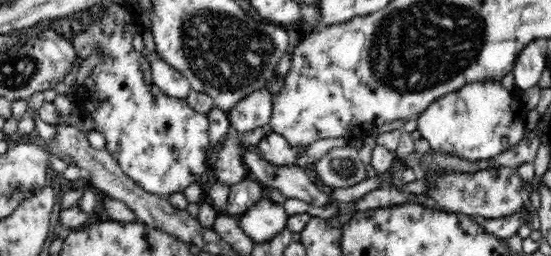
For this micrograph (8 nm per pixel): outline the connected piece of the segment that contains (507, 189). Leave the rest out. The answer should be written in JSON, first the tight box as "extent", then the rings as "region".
{"extent":[422,167,529,220],"region":[[[436,167],[426,169],[422,179],[427,186],[422,195],[429,198],[438,209],[449,213],[494,220],[515,215],[524,205],[529,205],[526,183],[517,169],[513,168],[494,167],[476,172],[456,172],[454,169]]]}

